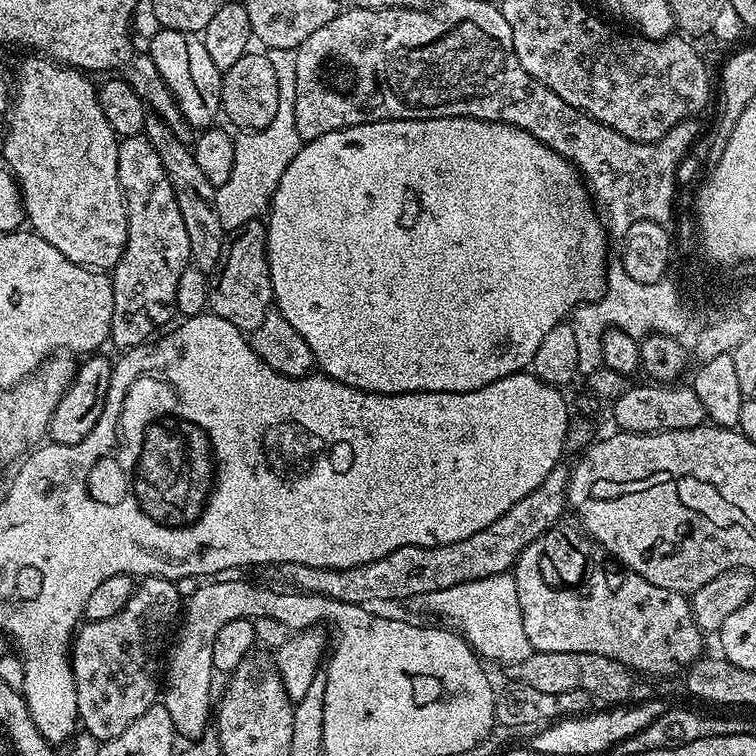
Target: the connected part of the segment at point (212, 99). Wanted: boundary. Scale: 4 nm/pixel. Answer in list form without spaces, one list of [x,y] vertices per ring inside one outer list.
[[[161,28],[150,39],[150,45],[152,45],[151,67],[164,79],[166,86],[174,94],[174,98],[180,104],[184,121],[189,126],[196,127],[197,124],[197,129],[200,130],[213,127],[222,112],[220,106],[222,73],[218,70],[218,66],[214,66],[210,54],[206,54],[203,39],[194,32]]]

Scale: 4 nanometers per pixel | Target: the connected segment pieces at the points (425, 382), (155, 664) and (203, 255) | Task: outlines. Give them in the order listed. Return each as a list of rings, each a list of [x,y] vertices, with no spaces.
[[[447,116],[429,120],[379,120],[343,128],[330,134],[322,134],[322,138],[301,143],[298,154],[290,162],[290,166],[286,166],[286,174],[282,174],[276,192],[272,195],[270,207],[266,213],[266,227],[268,230],[268,269],[270,270],[272,299],[275,307],[285,316],[286,321],[290,322],[290,325],[294,326],[299,334],[302,334],[302,338],[306,340],[307,346],[310,346],[310,350],[313,352],[315,367],[323,375],[363,392],[380,392],[384,396],[393,396],[403,392],[477,392],[482,390],[510,374],[525,371],[531,365],[534,350],[538,350],[538,345],[541,344],[542,338],[546,338],[548,331],[554,330],[554,326],[562,323],[573,309],[584,304],[585,301],[599,299],[604,293],[606,228],[598,215],[597,205],[594,203],[580,171],[562,154],[558,154],[554,150],[550,150],[550,146],[538,142],[538,138],[534,138],[534,134],[530,134],[518,126],[510,126],[502,122],[490,122],[465,116]]]
[[[146,576],[133,587],[130,602],[114,618],[89,620],[79,627],[70,655],[83,731],[101,742],[113,740],[157,703],[162,692],[159,652],[165,651],[168,627],[177,623],[181,612],[182,598],[175,583],[161,576]]]
[[[145,113],[142,134],[154,146],[163,169],[170,178],[171,189],[174,190],[175,201],[178,202],[182,222],[185,223],[187,238],[190,241],[191,263],[202,270],[204,275],[215,273],[219,267],[221,250],[226,243],[226,229],[221,224],[216,206],[217,187],[196,164],[195,153],[189,147],[185,148],[179,133],[170,130],[166,122],[155,113]]]

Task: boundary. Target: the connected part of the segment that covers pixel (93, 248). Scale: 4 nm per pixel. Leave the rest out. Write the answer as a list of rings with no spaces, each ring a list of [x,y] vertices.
[[[47,59],[41,64],[32,64],[32,80],[24,84],[24,111],[28,116],[36,112],[36,124],[32,124],[32,120],[20,120],[10,140],[10,158],[6,164],[18,181],[31,231],[50,242],[54,250],[62,250],[70,262],[93,270],[111,270],[124,253],[128,211],[118,178],[118,137],[110,122],[106,122],[106,114],[102,114],[98,88],[95,83],[92,85],[92,80],[91,75],[79,68],[57,66]]]

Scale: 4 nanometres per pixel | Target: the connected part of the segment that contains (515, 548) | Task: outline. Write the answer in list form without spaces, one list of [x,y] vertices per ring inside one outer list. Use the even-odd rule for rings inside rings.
[[[564,462],[556,464],[554,470],[550,470],[550,474],[546,474],[546,478],[542,478],[542,482],[538,486],[534,486],[534,490],[530,490],[530,494],[526,494],[526,498],[518,498],[518,502],[514,502],[514,506],[510,506],[510,510],[506,510],[506,514],[502,514],[502,518],[498,518],[498,522],[490,522],[490,526],[486,526],[486,530],[478,530],[478,534],[470,534],[470,538],[462,538],[462,542],[454,542],[437,548],[402,546],[374,562],[366,562],[362,566],[350,566],[342,570],[315,568],[305,564],[281,564],[275,569],[276,576],[280,580],[285,580],[288,583],[285,585],[289,589],[297,592],[308,592],[312,596],[325,596],[347,604],[372,606],[375,600],[408,600],[411,596],[422,598],[434,590],[446,590],[450,586],[458,586],[471,580],[481,580],[490,578],[494,574],[512,572],[522,550],[526,550],[526,546],[530,546],[530,542],[534,542],[534,538],[546,534],[555,524],[561,523],[563,516],[560,515],[563,514],[564,508],[569,507],[570,468],[566,464]]]

